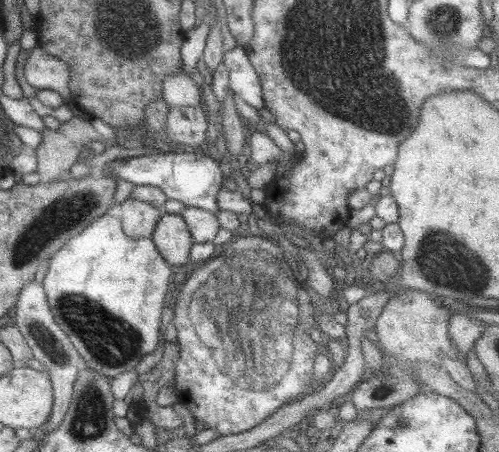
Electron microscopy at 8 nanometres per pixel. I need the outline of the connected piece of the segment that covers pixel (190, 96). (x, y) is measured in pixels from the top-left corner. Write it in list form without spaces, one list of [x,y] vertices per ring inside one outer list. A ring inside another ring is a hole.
[[[183,70],[166,77],[162,87],[162,100],[171,107],[199,107],[203,94],[196,83]]]

